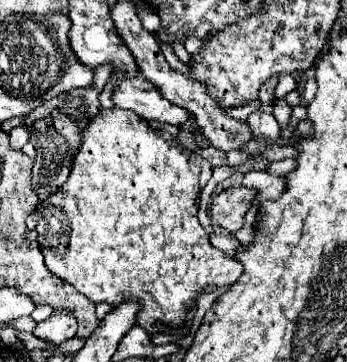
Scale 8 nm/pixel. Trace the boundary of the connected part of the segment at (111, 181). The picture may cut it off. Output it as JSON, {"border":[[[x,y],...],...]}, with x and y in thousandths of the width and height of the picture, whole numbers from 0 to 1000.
{"border":[[[349,298],[291,304],[280,315],[280,326],[256,343],[256,354],[239,365],[239,409],[216,431],[216,459],[205,464],[199,497],[182,508],[182,519],[170,519],[159,536],[147,536],[141,552],[124,552],[124,564],[107,575],[107,591],[118,597],[112,613],[107,613],[112,685],[130,707],[130,735],[141,740],[147,757],[159,757],[182,779],[205,785],[222,807],[251,818],[268,840],[308,834],[320,851],[331,851],[331,845],[343,845],[349,834],[360,834],[372,823],[401,823],[406,862],[395,867],[389,895],[406,901],[412,912],[424,912],[429,928],[476,923],[476,917],[504,912],[504,906],[527,906],[533,890],[539,890],[539,862],[545,862],[556,829],[597,790],[625,790],[625,796],[666,790],[700,757],[700,735],[683,718],[671,718],[666,707],[654,707],[648,696],[637,696],[637,691],[625,691],[602,674],[602,652],[568,608],[568,580],[573,580],[573,552],[568,547],[573,547],[579,519],[597,508],[602,492],[608,492],[608,453],[585,431],[550,431],[550,420],[527,420],[527,409],[516,409],[516,398],[504,398],[504,381],[493,370],[441,359],[389,309],[366,309],[366,304],[349,304]]]}

